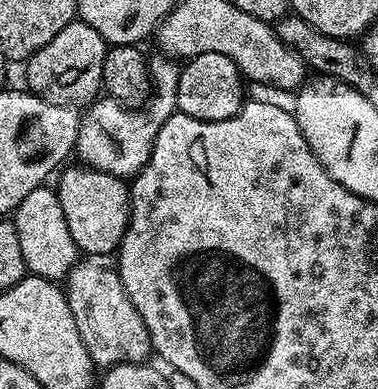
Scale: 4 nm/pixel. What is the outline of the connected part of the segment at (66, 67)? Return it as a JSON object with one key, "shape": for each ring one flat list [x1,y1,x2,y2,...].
{"shape":[[74,20,63,28,39,52,35,52,24,63,28,89,43,100,60,106,84,107,94,101,102,89,103,60,107,44,95,28,83,21]]}

